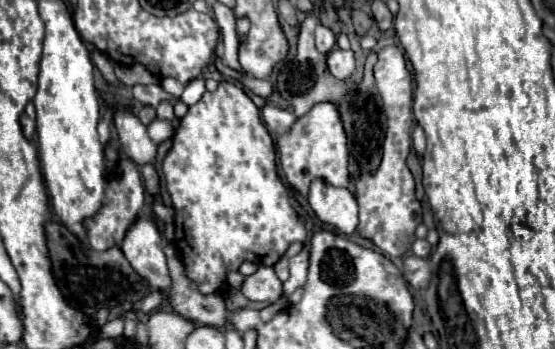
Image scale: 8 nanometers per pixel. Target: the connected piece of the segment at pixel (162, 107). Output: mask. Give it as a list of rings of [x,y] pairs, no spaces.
[[[161,102],[157,106],[157,118],[159,120],[169,120],[173,124],[173,128],[177,128],[177,124],[179,124],[179,118],[173,114],[173,106],[167,104],[167,102]]]

